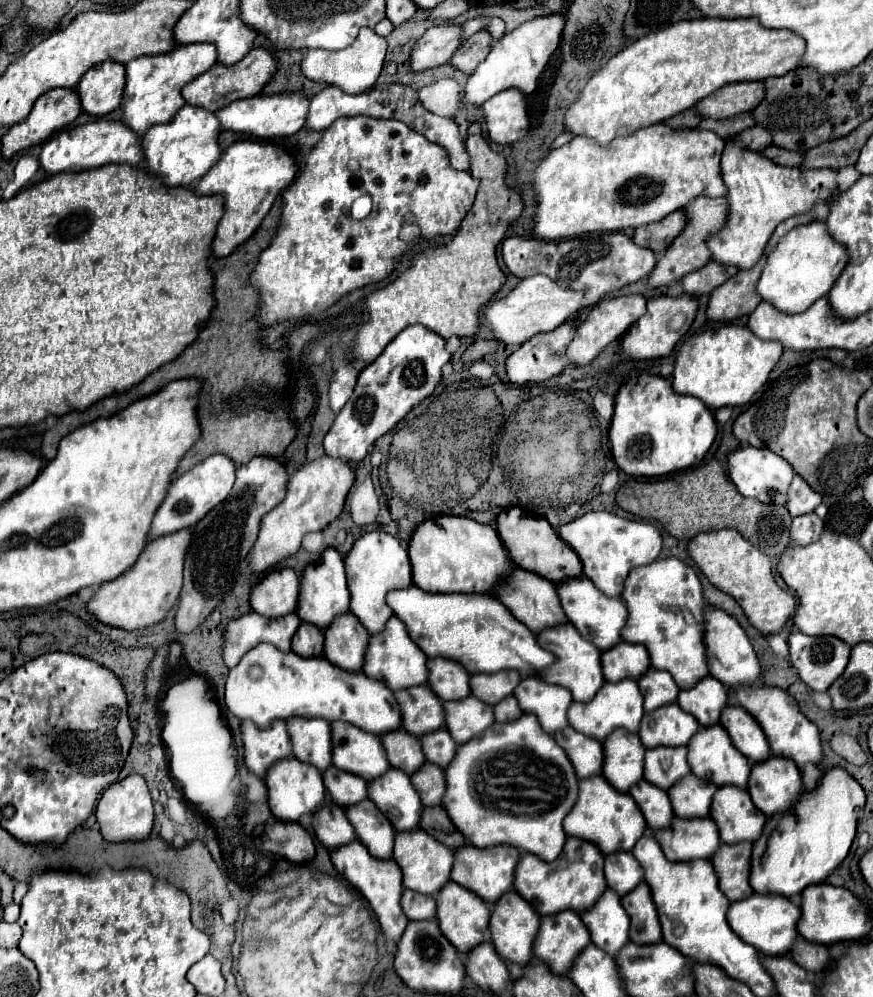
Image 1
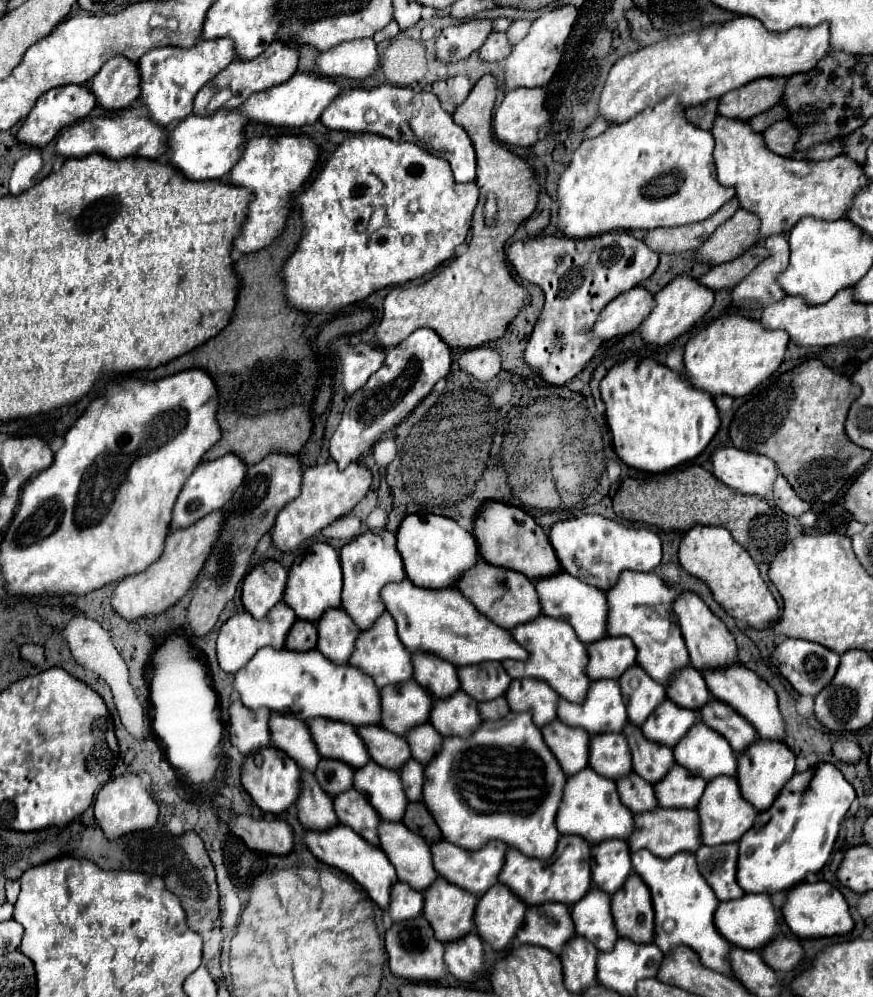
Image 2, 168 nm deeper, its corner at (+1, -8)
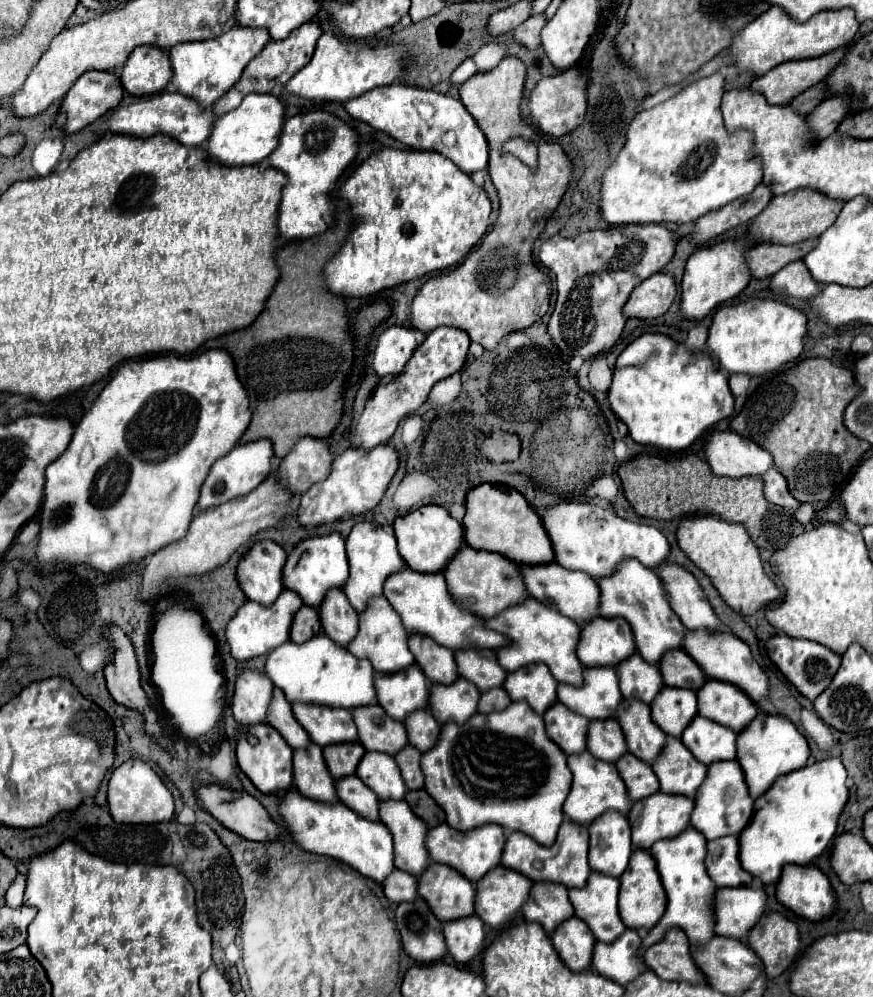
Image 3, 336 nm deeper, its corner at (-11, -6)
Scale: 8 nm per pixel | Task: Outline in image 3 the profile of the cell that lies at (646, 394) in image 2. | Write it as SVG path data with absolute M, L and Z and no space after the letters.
M651 332L635 338L619 354L607 396L613 412L627 424L629 436L635 442L667 452L691 446L733 412L727 374L713 364L709 354L703 350L691 352L685 344Z

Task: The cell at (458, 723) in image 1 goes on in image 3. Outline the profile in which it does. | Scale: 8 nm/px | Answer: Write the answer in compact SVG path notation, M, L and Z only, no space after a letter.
M461 676L451 686L431 684L429 688L429 710L439 724L447 720L463 724L477 712L477 700L479 688Z

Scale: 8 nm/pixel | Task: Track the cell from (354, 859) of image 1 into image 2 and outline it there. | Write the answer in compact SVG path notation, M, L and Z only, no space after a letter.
M339 824L339 830L335 830L335 834L311 834L307 832L305 842L309 846L309 850L325 864L341 870L343 874L351 876L367 894L369 898L383 910L387 912L389 902L391 902L391 888L399 882L395 876L395 868L391 866L389 858L383 854L381 848L377 846L369 846L369 842L363 842L363 838L359 838L359 834L351 832L347 826Z

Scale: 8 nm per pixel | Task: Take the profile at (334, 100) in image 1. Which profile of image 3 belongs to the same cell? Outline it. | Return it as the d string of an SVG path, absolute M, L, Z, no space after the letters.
M391 84L351 98L345 104L345 110L355 120L367 122L369 126L391 134L403 144L413 146L415 150L435 150L447 156L467 174L487 168L489 148L483 132L479 132L479 126L475 124L475 120L471 120L471 114L463 108L461 100L449 94L439 94L435 90L425 90L407 84Z

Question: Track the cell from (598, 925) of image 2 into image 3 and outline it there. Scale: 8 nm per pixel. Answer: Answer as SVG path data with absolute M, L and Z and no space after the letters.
M591 872L583 888L569 888L569 900L575 908L575 916L587 922L589 930L599 942L611 942L625 932L617 910L619 880Z

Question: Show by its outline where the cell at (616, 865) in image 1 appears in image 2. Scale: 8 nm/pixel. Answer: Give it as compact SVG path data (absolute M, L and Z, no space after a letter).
M603 842L603 846L591 848L591 876L597 888L605 890L607 894L615 894L623 888L631 874L631 860L629 860L629 844L627 842Z

